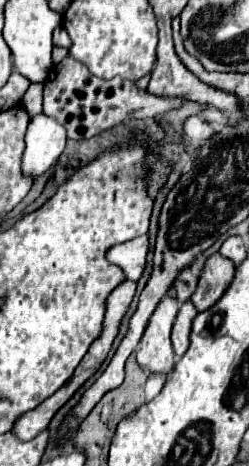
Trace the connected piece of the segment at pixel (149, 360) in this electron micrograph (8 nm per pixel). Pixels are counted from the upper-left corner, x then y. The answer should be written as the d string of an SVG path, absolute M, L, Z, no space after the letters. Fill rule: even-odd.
M164 295L148 319L146 331L138 343L138 365L148 367L152 373L170 373L176 359L170 343L170 329L176 319L180 301Z

